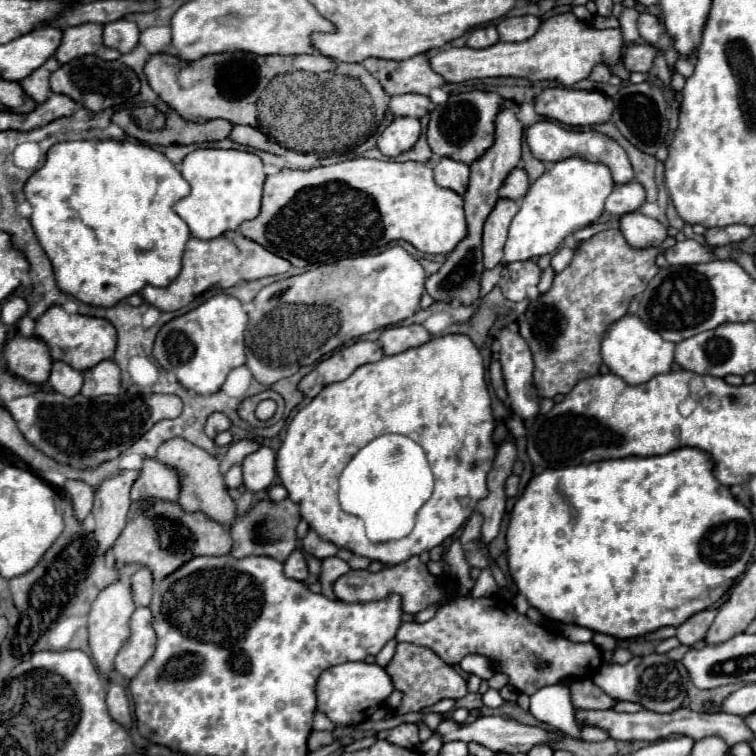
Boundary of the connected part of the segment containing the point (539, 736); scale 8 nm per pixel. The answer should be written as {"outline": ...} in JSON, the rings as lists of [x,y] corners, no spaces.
{"outline":[[[483,716],[483,718],[477,718],[469,726],[461,726],[461,724],[447,718],[447,720],[441,722],[441,726],[435,732],[439,732],[445,742],[449,742],[449,740],[473,742],[475,740],[475,742],[487,746],[493,752],[507,752],[507,754],[511,754],[511,752],[527,754],[533,746],[553,744],[553,742],[559,742],[565,736],[563,732],[551,732],[551,730],[545,730],[545,728],[539,728],[539,726],[527,726],[527,724],[521,724],[521,722],[507,718],[507,716]]]}

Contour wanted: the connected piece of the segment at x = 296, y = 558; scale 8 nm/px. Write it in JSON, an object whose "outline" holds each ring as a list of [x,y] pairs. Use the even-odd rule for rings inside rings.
{"outline":[[[295,550],[287,558],[287,562],[285,562],[285,576],[295,578],[295,580],[305,580],[309,576],[307,560],[305,560],[305,552],[303,550]]]}

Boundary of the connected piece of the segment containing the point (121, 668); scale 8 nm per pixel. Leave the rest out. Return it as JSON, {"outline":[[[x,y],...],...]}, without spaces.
{"outline":[[[137,608],[129,620],[129,628],[131,634],[127,638],[127,644],[123,644],[119,656],[115,658],[115,668],[125,678],[133,678],[153,656],[155,632],[151,628],[151,610]]]}

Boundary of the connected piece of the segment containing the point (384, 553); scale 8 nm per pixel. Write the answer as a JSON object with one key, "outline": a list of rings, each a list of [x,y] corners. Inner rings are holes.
{"outline":[[[465,334],[433,336],[421,346],[409,348],[407,352],[399,352],[395,356],[383,356],[383,360],[373,364],[363,364],[347,380],[325,386],[289,422],[285,440],[276,454],[276,472],[280,483],[287,488],[289,498],[299,504],[301,516],[321,538],[359,556],[385,562],[387,566],[395,566],[409,560],[411,556],[419,556],[421,552],[439,546],[445,538],[453,536],[473,514],[477,500],[487,496],[487,472],[491,470],[491,464],[495,460],[493,428],[495,420],[491,410],[491,396],[485,382],[483,358],[477,346]],[[383,434],[403,434],[415,440],[425,450],[435,474],[435,490],[433,496],[419,508],[415,528],[407,538],[373,544],[365,536],[363,520],[357,516],[349,516],[341,510],[337,498],[337,480],[349,460],[363,446]]]}

